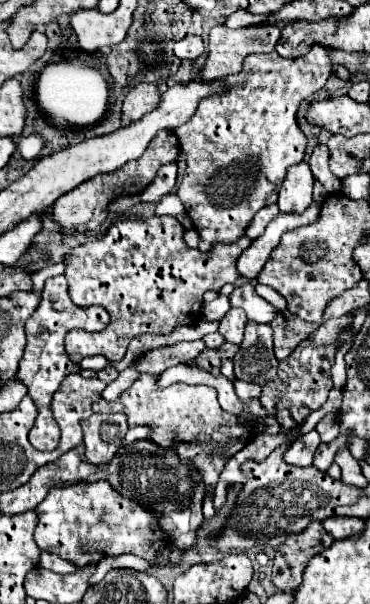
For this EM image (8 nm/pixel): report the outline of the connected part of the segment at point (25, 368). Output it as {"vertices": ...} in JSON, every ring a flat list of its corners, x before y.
{"vertices":[[52,277,46,281,42,299,24,327,26,329,26,349,24,349,24,357,22,357,18,373,16,373,16,379,28,387,28,395,34,399,34,405,38,407,38,419,36,419,34,433,32,433,32,445,36,449,54,451,58,447,60,429,50,411,50,399,52,399,54,391,60,387,62,377,66,377,70,373,80,373,80,365,70,361,68,353,64,351,64,335,70,329,102,331,108,325,108,319,110,317,104,307,96,305,94,309,88,309,88,313,84,309,76,307,68,299,68,281,64,277]]}

